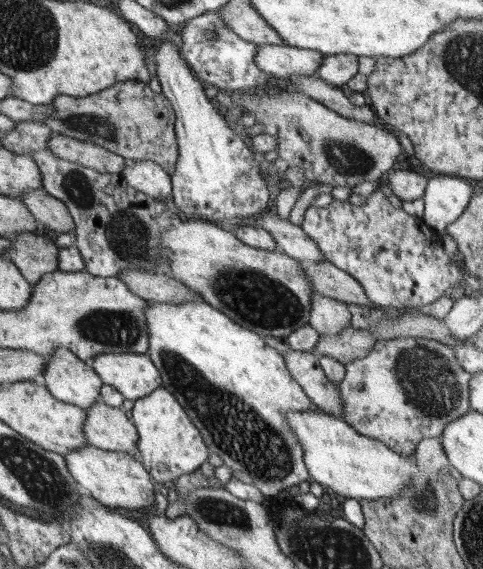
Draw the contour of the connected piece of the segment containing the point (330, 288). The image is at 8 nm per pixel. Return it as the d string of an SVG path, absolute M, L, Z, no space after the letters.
M300 262L302 270L312 284L314 294L334 298L344 304L356 304L364 308L372 308L374 302L366 296L364 288L344 270L336 268L332 262Z

